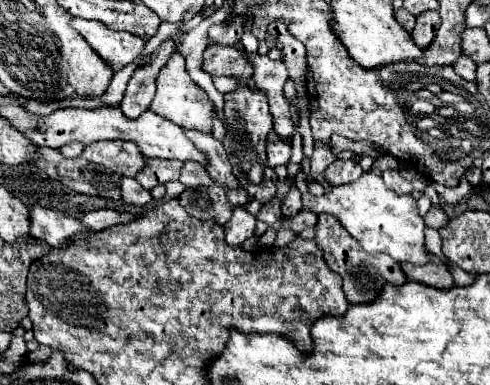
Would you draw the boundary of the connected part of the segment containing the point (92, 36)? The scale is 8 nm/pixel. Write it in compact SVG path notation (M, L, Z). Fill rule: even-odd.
M73 17L71 25L75 25L75 29L85 37L93 51L113 71L119 71L133 63L145 47L143 39L131 33L111 33L111 29L103 29L99 21L83 21L81 17Z

